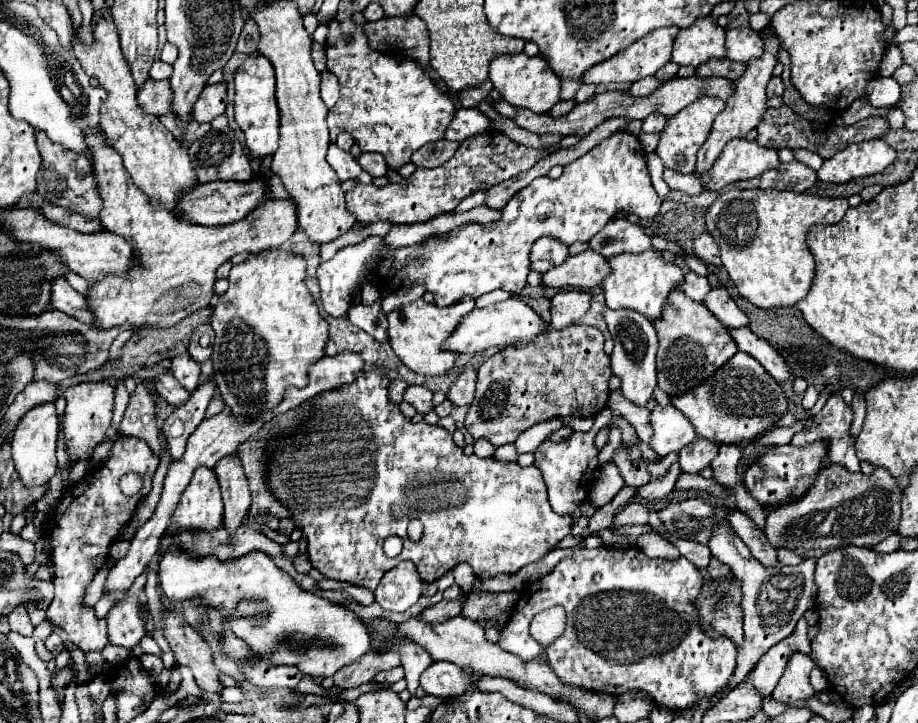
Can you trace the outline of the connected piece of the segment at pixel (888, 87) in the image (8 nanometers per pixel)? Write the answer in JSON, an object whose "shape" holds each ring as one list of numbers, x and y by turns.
{"shape":[[874,77,874,81,870,81,866,89,868,89,868,101,874,107,896,105,902,93,894,77]]}

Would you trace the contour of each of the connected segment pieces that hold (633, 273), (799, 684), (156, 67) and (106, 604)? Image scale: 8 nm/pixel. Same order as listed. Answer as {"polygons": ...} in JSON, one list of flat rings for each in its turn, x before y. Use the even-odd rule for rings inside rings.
{"polygons":[[[654,251,640,253,640,255,622,253,616,257,610,257,608,261,612,267,612,273,602,283,606,305,610,309,636,311,636,313,648,317,650,321,654,321,662,315,662,309,664,309,664,303,668,301,670,291,684,283,682,269,678,265,666,265]],[[794,653,788,661,788,667,784,671,784,675,780,677,776,689,772,691,772,697,776,701,782,703,790,703,790,705,800,705,802,699,806,699,808,695,814,693,812,685,810,685,810,671,812,671,814,663,808,655,804,653]],[[154,61,152,69,150,69,150,77,154,81,164,81,170,77,170,73,172,73,172,65,168,65,164,61]],[[106,593,106,595,96,603,96,613,98,613,98,617,104,617,114,603,116,603,116,595,114,595,114,593]]]}

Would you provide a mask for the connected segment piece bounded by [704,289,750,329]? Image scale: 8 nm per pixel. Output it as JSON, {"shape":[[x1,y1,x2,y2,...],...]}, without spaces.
{"shape":[[712,289,710,297,706,297,704,305,718,317,720,323,724,323,726,329,742,329,742,327,750,325,748,315,722,289]]}

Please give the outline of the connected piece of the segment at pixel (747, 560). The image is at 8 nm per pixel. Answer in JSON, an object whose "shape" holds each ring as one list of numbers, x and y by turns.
{"shape":[[718,525,718,529,714,529,714,537,710,539,710,551,712,551,712,555,714,557,718,557,722,563,726,563,730,569,732,569,732,573,734,573,734,577,738,579,738,583,740,583,740,589,742,589,742,611,744,611,744,637,746,637,746,643,744,645,740,645,738,649,738,665,736,665,736,673,734,673,734,685,730,685,730,689,732,687,736,687,738,683,742,683,744,679,746,679,746,673,750,671,750,669,754,669,754,665,758,663,758,659,770,649,770,647,774,647,778,641,782,641,784,637,788,637,792,631,794,631,794,625,796,625,796,621,802,617,802,613,806,611,806,609,810,609,810,607,814,607,814,603,816,601,812,601,812,587,814,587,814,595,816,595,816,585,814,585,814,567,816,567,816,557,806,557,802,563,798,563,798,565,794,565,794,567,790,567,790,565,780,565,778,569,766,569,766,567,762,567,762,565,758,565,758,561,754,561,754,557,750,555,750,551,746,549,746,545,742,543,742,539,734,533,734,529,730,529,730,525]]}

